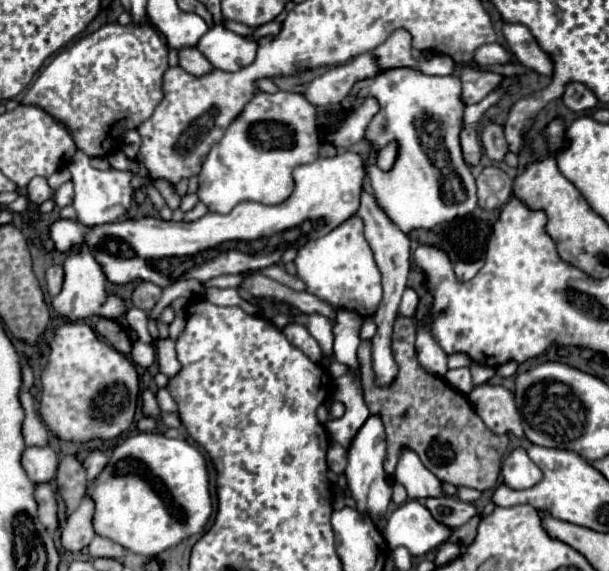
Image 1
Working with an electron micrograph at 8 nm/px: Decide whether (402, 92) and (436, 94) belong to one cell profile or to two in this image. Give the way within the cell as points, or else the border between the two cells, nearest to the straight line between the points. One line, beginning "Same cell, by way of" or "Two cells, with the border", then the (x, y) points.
Same cell, by way of (419, 92)

